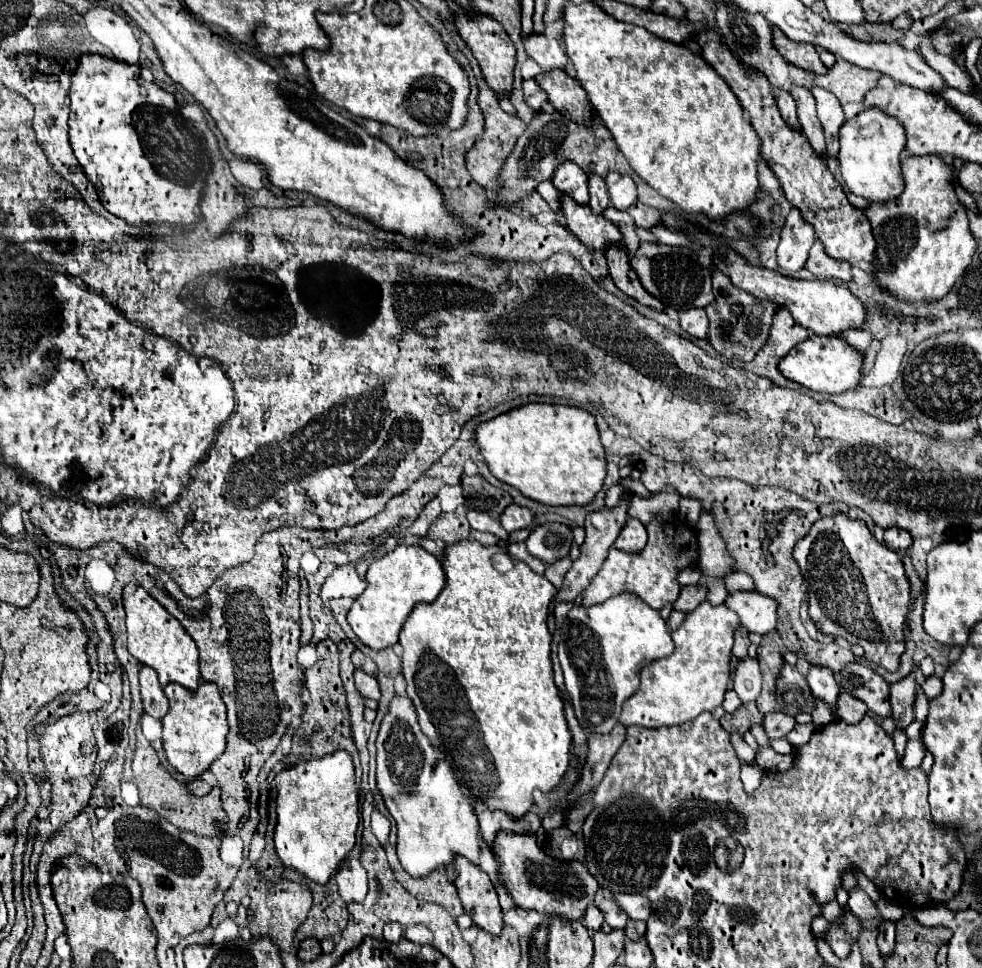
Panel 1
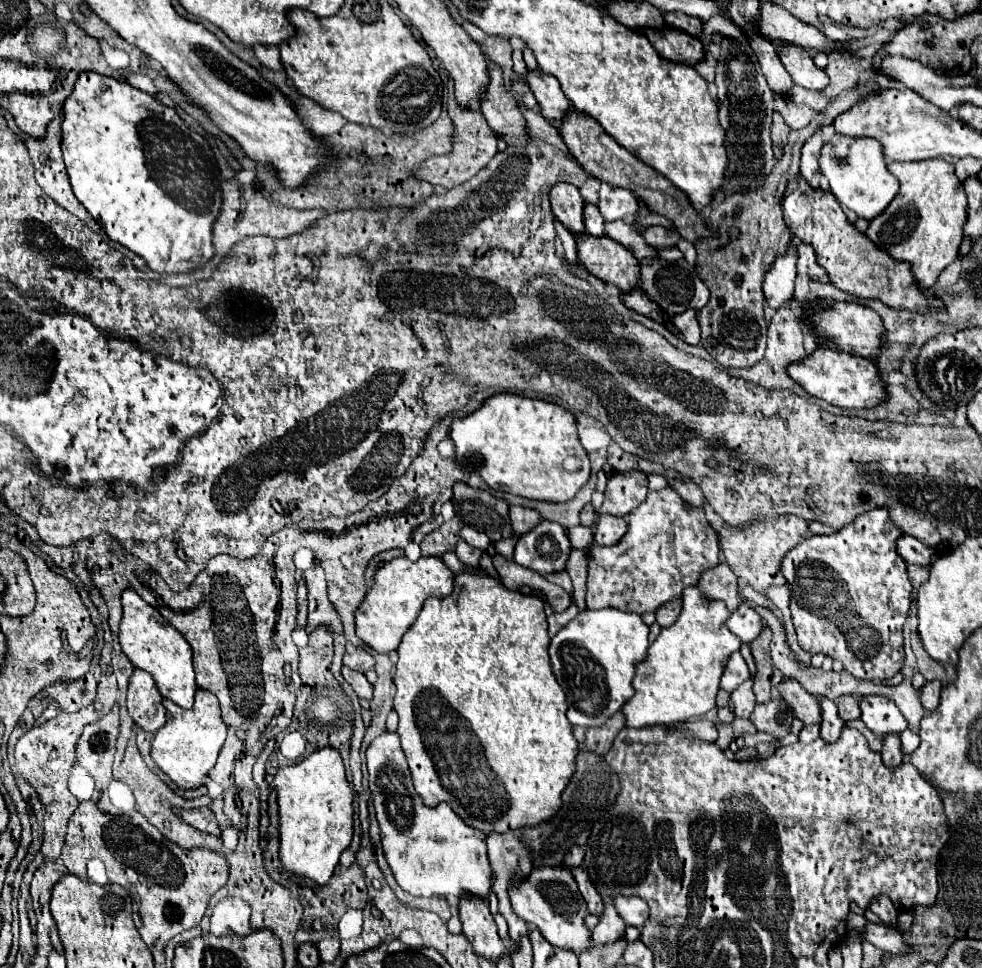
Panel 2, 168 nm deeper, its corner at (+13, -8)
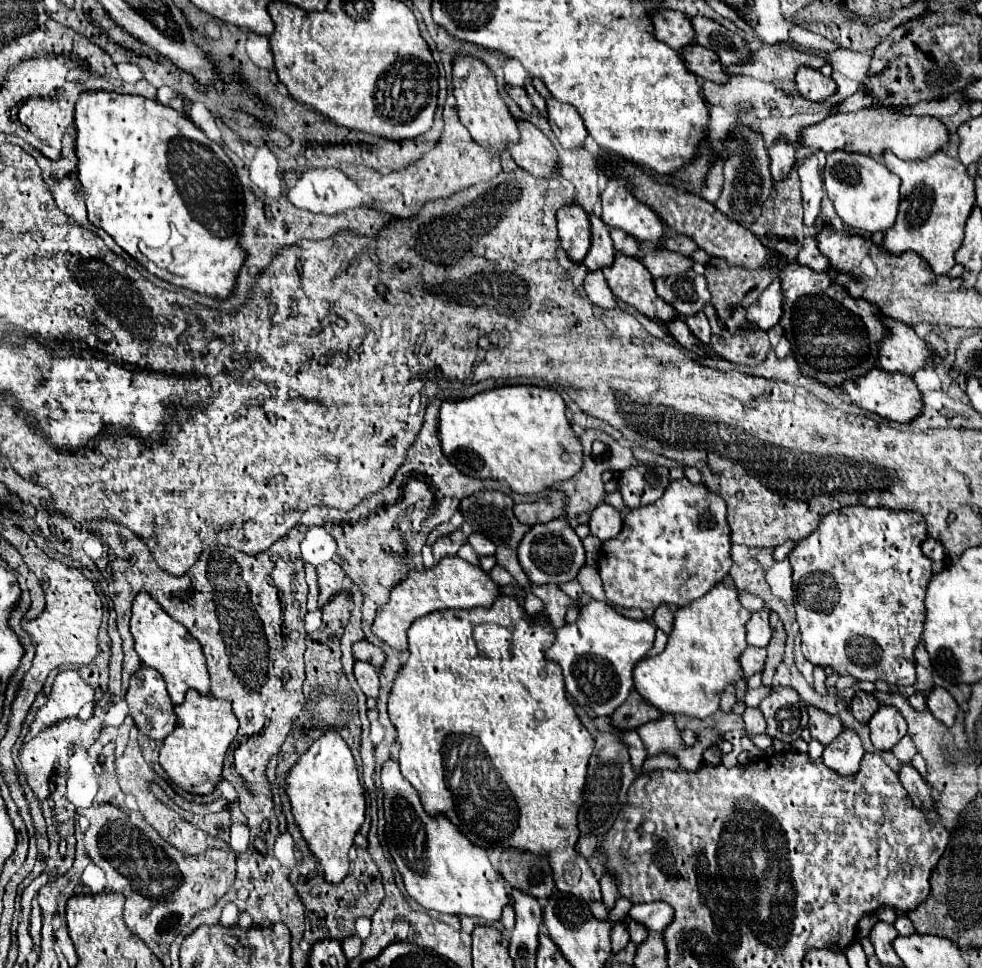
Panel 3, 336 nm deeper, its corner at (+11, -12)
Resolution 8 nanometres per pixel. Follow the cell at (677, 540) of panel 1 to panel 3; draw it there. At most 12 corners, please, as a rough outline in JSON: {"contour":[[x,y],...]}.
{"contour":[[687,478],[599,550],[605,598],[651,618],[731,568],[725,502]]}

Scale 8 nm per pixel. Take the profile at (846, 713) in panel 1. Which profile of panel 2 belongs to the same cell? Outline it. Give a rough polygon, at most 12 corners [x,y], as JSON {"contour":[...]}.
{"contour":[[853,696],[837,700],[841,720],[861,716],[859,702]]}

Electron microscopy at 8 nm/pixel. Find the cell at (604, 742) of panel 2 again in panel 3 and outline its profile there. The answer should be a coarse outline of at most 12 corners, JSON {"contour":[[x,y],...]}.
{"contour":[[637,692],[613,712],[611,726],[629,730],[661,714]]}

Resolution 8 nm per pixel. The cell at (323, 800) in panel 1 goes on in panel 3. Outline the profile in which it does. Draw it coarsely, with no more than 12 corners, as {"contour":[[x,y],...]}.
{"contour":[[323,734],[287,774],[325,882],[349,874],[365,820],[351,750]]}

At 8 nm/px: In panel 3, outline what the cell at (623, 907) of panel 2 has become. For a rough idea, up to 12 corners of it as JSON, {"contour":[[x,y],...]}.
{"contour":[[665,902],[633,904],[627,916],[651,932],[673,918]]}

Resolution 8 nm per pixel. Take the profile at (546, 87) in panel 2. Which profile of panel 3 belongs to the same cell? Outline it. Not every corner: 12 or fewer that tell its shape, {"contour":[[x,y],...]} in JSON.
{"contour":[[547,98],[547,122],[563,148],[583,146],[587,128],[571,104]]}

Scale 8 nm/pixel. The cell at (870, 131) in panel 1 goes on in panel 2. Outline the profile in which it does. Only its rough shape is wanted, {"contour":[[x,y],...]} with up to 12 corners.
{"contour":[[877,140],[821,148],[831,194],[865,220],[899,192]]}

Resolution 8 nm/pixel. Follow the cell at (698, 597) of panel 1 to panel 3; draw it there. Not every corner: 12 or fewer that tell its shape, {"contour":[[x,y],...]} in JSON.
{"contour":[[663,604],[655,610],[653,624],[669,634],[677,606]]}

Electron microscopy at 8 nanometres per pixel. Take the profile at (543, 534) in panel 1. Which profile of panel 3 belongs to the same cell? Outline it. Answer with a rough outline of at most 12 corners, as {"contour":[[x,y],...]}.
{"contour":[[567,520],[533,526],[517,548],[533,584],[563,584],[585,564]]}

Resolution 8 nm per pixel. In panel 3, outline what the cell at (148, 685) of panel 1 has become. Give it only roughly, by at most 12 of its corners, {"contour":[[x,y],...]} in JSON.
{"contour":[[139,668],[131,676],[127,702],[165,702],[173,710],[157,670]]}

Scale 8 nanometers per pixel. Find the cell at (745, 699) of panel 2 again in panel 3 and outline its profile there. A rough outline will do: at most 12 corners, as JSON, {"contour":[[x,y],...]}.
{"contour":[[747,706],[743,722],[749,734],[763,734],[765,720],[759,708]]}

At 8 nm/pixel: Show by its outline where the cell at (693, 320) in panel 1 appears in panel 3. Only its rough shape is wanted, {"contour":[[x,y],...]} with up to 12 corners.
{"contour":[[703,312],[687,316],[693,336],[709,344],[711,328]]}

